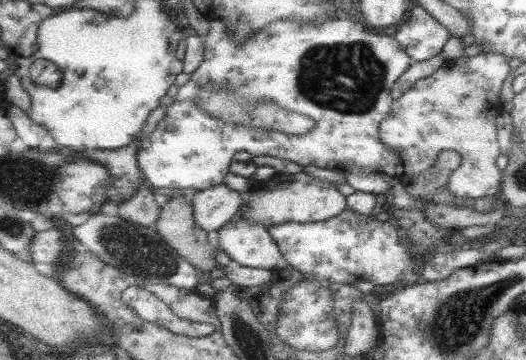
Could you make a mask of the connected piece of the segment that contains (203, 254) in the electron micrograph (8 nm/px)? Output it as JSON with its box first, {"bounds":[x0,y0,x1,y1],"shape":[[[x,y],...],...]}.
{"bounds":[153,195,218,275],"shape":[[[179,195],[178,197],[168,197],[160,201],[160,212],[158,213],[156,222],[153,224],[154,230],[158,236],[170,247],[176,254],[192,264],[198,272],[210,272],[212,275],[217,274],[215,265],[218,263],[214,260],[214,253],[216,250],[207,242],[206,232],[200,230],[194,224],[191,200],[186,200],[185,197]]]}

